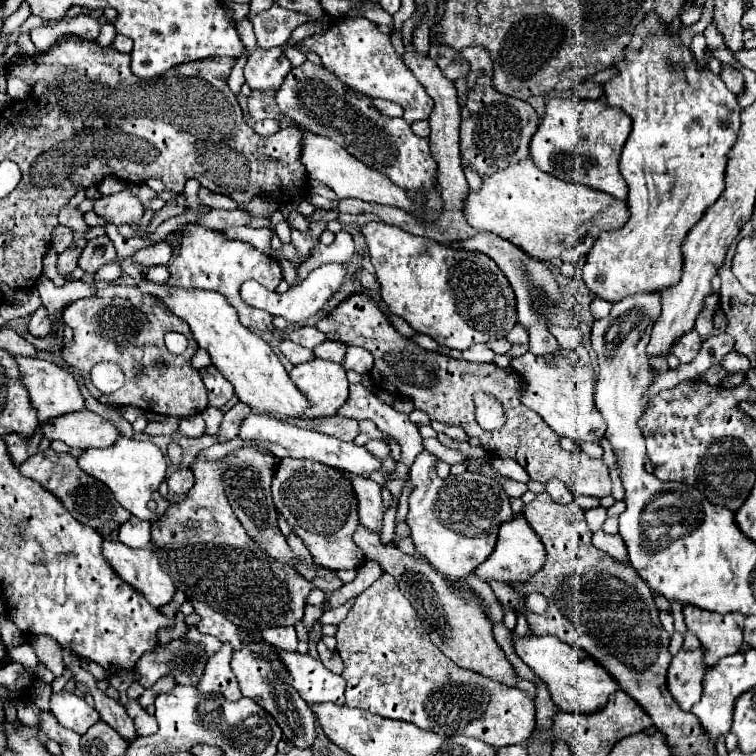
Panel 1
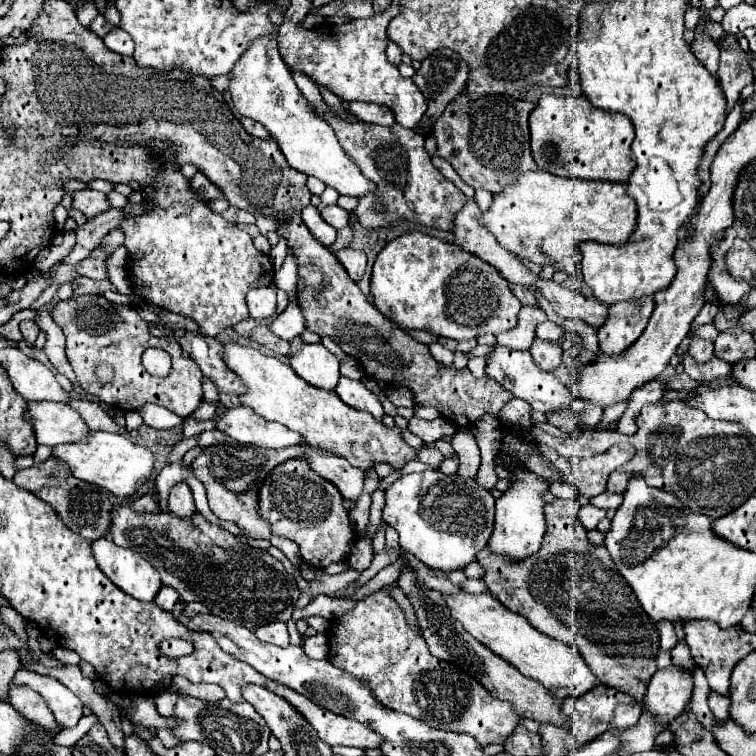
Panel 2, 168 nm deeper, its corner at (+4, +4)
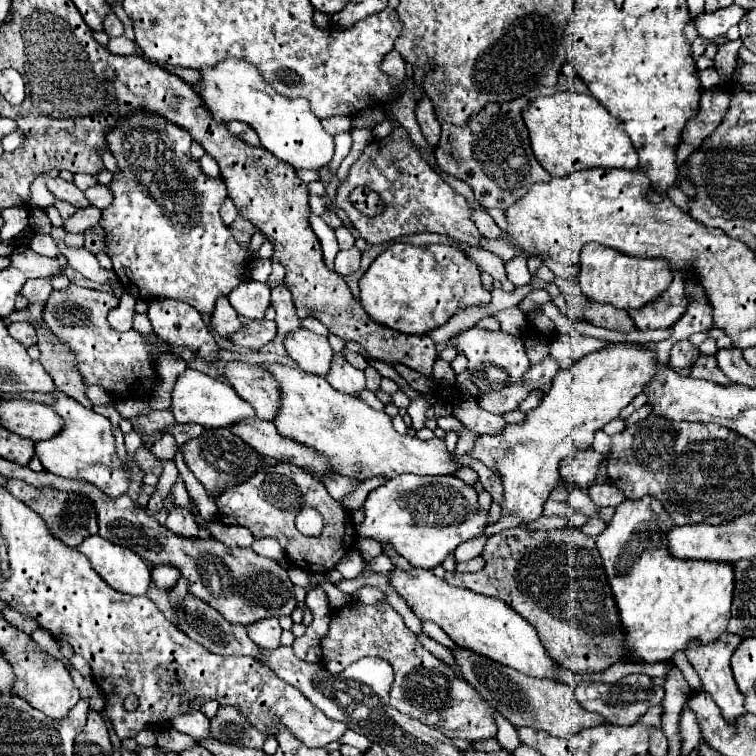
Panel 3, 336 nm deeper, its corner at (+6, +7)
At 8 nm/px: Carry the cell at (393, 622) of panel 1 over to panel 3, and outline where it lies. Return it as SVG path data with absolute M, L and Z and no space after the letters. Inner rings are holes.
M350 601L340 609L330 611L328 633L320 641L322 665L330 673L340 673L360 657L380 657L394 667L394 683L390 690L390 703L400 713L440 729L446 737L460 737L466 741L496 737L496 725L486 699L460 679L448 665L426 651L418 637L404 625L402 617L388 605L364 605Z

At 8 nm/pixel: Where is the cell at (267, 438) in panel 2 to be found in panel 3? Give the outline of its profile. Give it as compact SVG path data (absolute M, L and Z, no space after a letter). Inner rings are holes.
M186 369L176 379L170 411L178 423L198 423L202 427L230 427L238 421L254 417L254 409L246 401L242 401L230 385L194 369Z

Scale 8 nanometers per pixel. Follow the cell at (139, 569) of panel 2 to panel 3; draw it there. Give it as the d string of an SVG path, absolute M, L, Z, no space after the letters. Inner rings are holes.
M100 535L84 539L76 547L86 555L94 571L116 591L128 595L144 595L150 585L150 571L146 563L126 547L114 545Z

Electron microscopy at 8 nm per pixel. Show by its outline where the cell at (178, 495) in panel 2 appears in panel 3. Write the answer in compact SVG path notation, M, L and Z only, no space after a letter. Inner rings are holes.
M176 507L174 511L168 513L168 521L166 521L166 527L168 531L180 535L180 537L198 537L198 527L196 527L196 521L192 517L192 513L188 509L180 509Z

